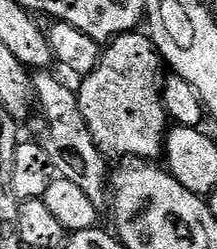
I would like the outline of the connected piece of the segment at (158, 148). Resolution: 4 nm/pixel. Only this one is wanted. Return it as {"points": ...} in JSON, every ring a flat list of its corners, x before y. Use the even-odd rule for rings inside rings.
{"points":[[133,31,113,37,107,42,101,52,100,65,94,67,78,85,80,110,82,119,90,127,90,135,100,148,105,158,122,157,120,159,139,159,145,162,155,162,165,152,165,138,170,130,170,118,164,106,164,91,162,88,162,57,152,42,151,36,144,31]]}

